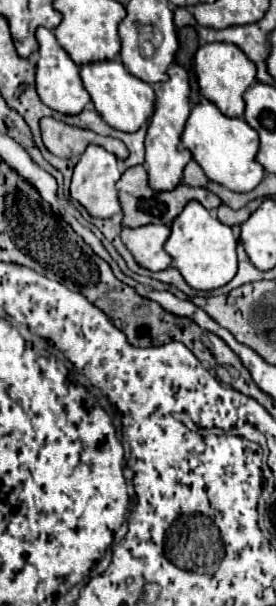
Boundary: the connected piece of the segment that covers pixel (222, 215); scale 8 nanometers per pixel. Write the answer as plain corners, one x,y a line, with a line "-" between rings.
221,204
217,208
217,218
227,226
241,226
247,220
247,206
241,210
233,210
233,208

